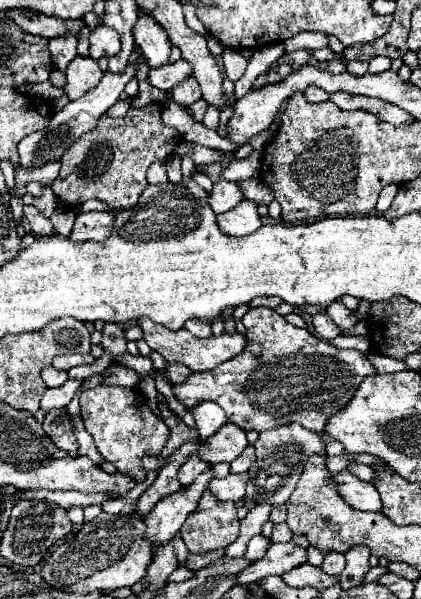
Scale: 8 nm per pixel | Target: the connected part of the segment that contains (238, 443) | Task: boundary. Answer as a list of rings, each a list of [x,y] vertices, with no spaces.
[[[225,424],[205,446],[199,444],[197,454],[201,460],[217,464],[217,462],[231,462],[235,460],[245,448],[249,446],[249,440],[243,432],[243,428],[237,428],[235,424]]]

